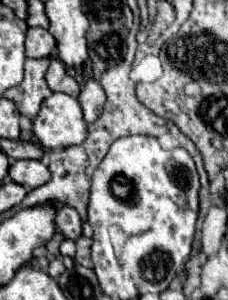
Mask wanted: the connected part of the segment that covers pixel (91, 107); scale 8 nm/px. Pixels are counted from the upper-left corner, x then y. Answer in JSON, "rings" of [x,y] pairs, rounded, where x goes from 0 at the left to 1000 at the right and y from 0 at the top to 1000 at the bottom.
{"rings":[[[386,263],[377,283],[368,283],[368,297],[351,303],[342,337],[360,350],[377,410],[404,410],[439,383],[456,343],[465,343],[465,310],[456,310],[447,283],[421,263]]]}

